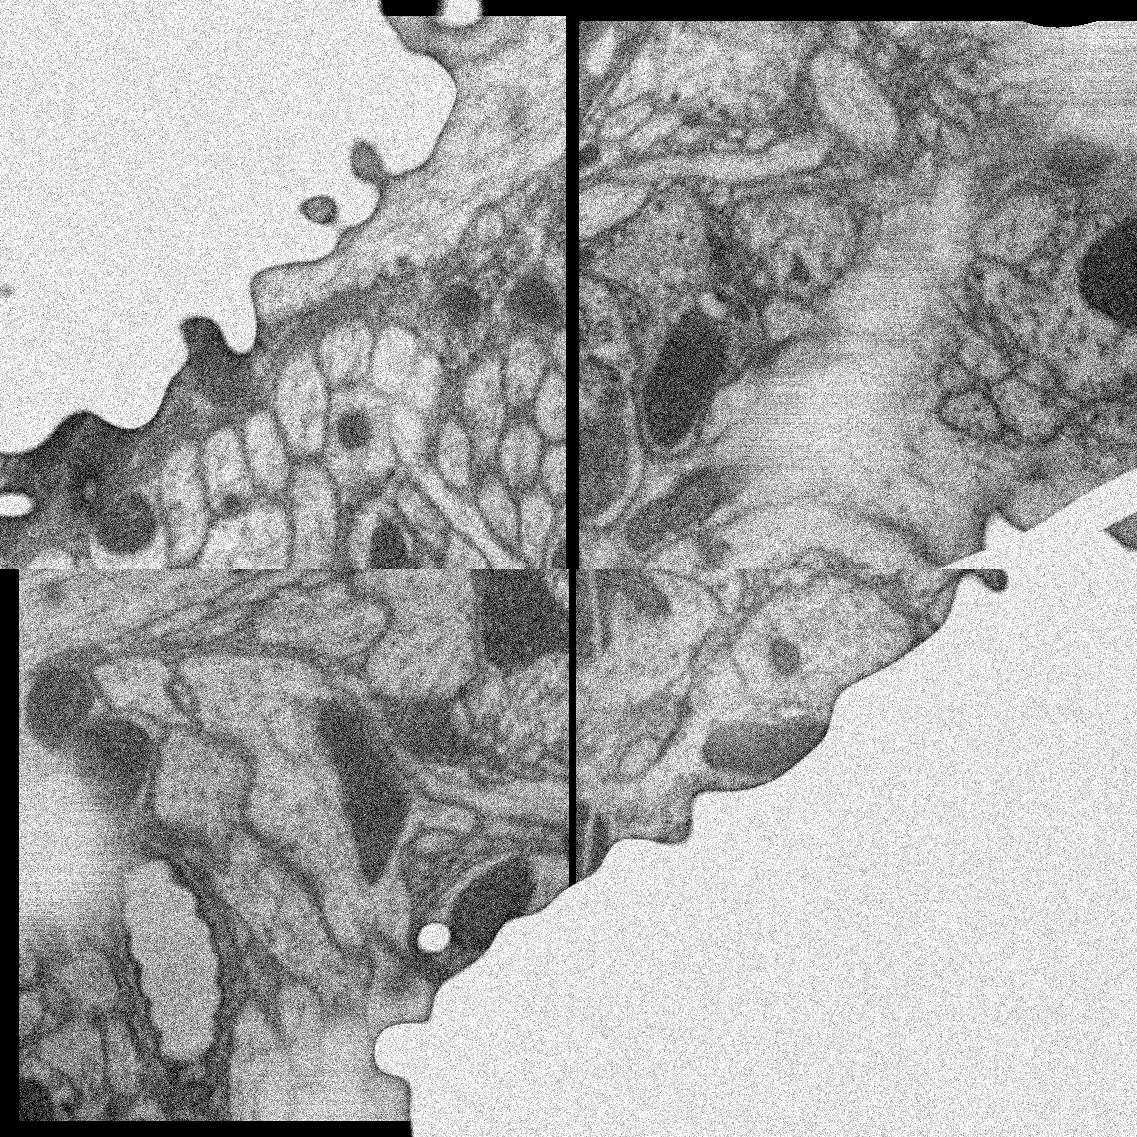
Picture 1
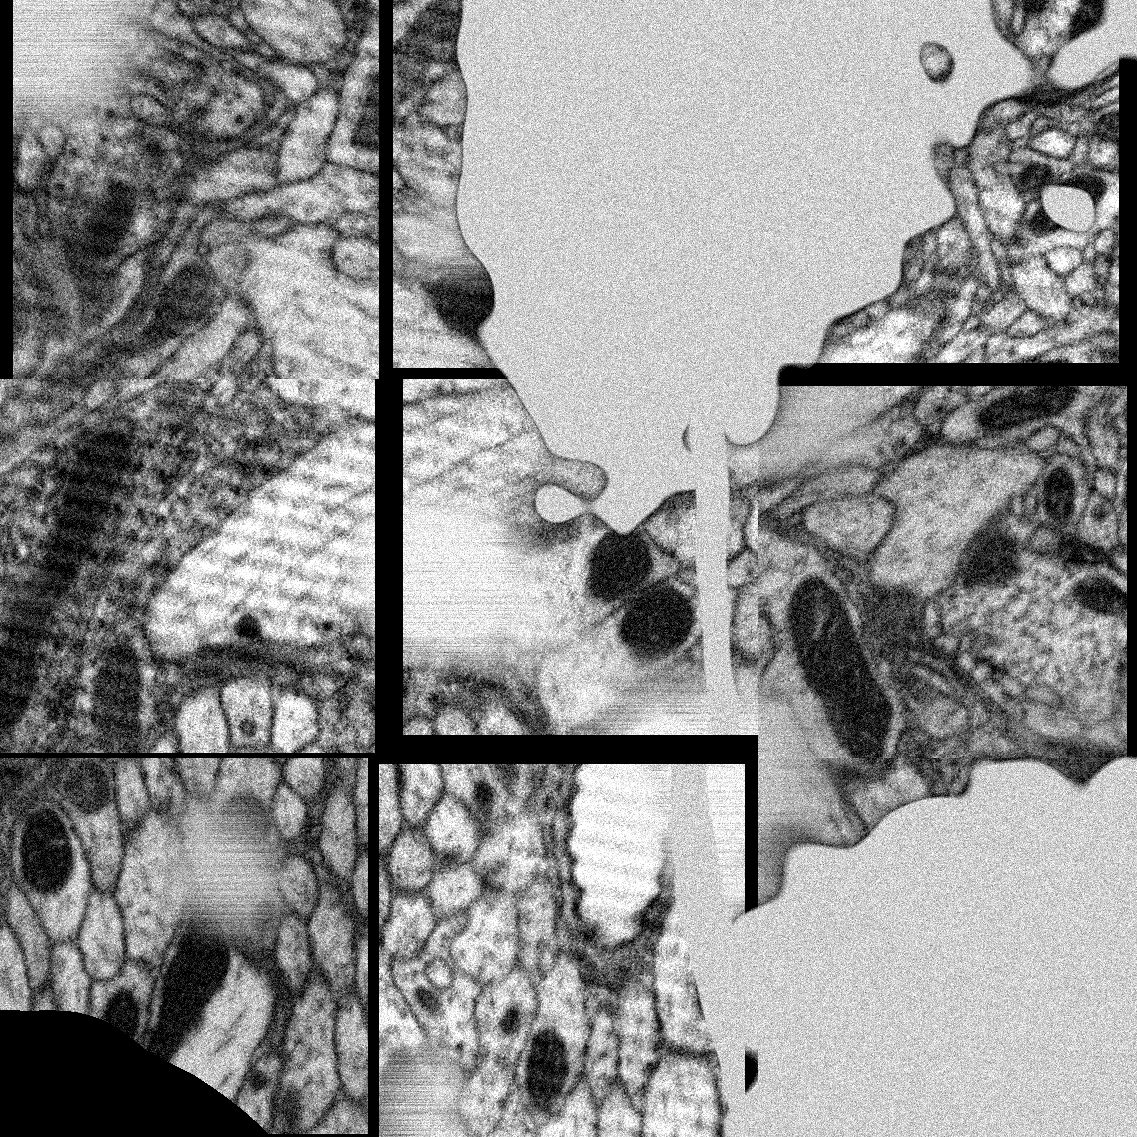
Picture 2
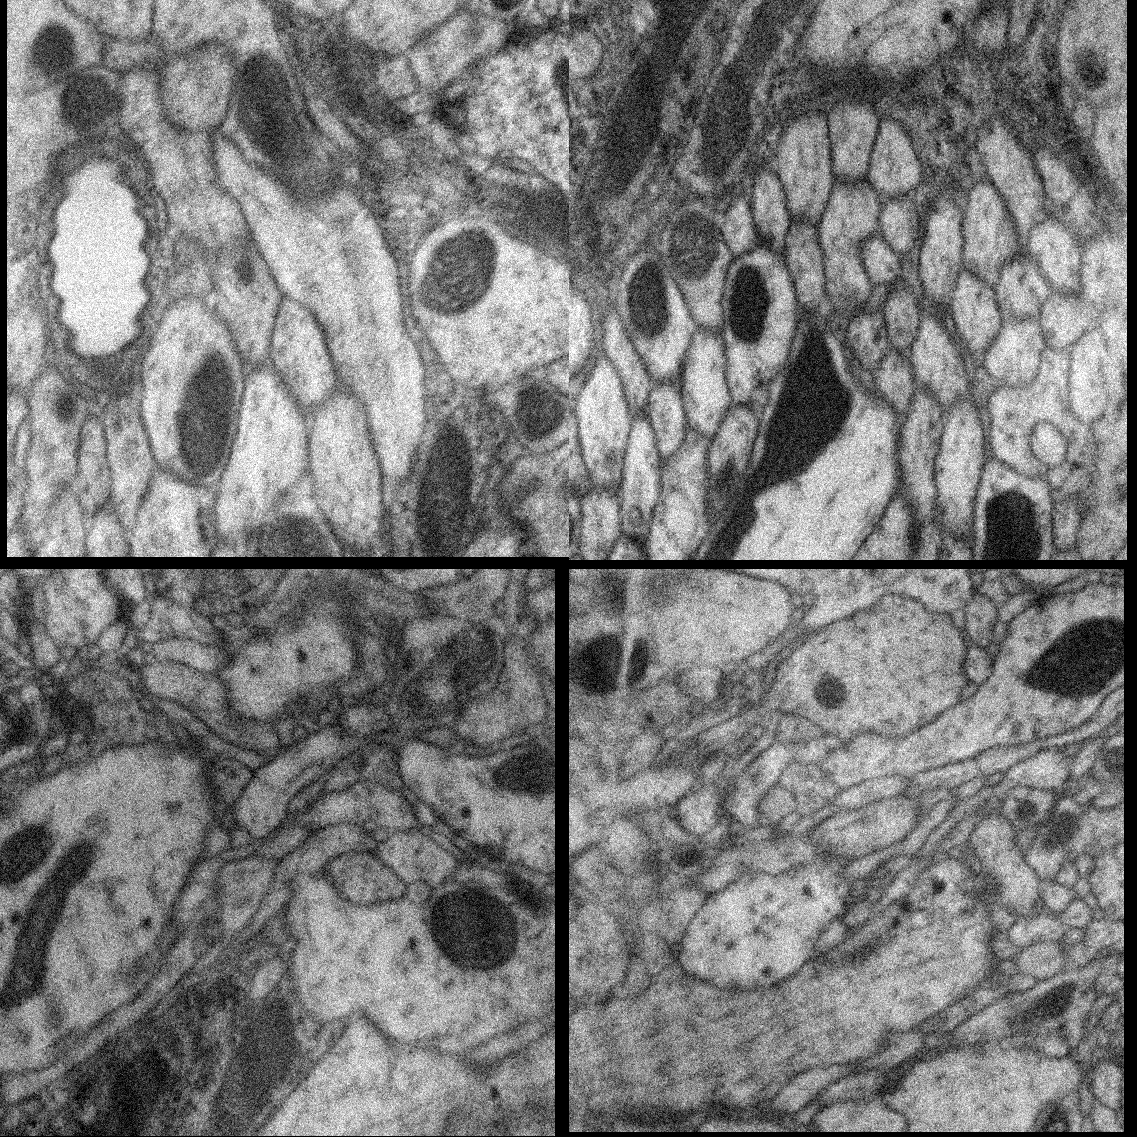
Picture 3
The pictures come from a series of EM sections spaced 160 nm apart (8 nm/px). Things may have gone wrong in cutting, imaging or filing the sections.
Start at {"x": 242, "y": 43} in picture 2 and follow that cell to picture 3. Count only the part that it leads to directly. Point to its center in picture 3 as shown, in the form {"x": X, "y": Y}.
{"x": 168, "y": 619}

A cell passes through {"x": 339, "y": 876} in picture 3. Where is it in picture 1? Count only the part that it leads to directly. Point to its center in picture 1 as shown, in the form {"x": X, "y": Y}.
{"x": 971, "y": 412}

